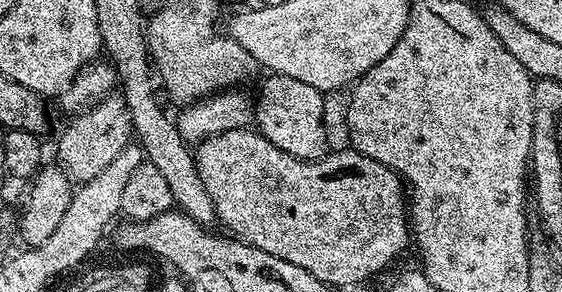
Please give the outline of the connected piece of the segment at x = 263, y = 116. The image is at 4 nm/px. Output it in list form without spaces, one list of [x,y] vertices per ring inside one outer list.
[[[266,74],[255,99],[255,127],[283,153],[296,159],[312,161],[326,154],[325,99],[322,92],[294,77]]]

